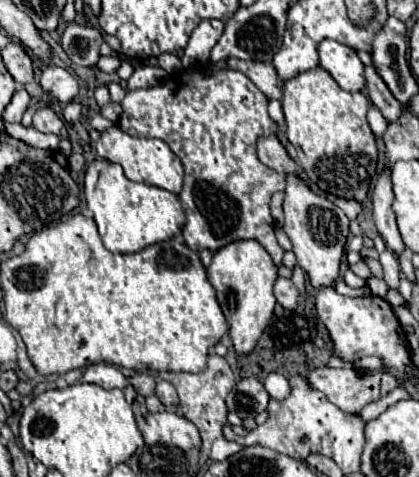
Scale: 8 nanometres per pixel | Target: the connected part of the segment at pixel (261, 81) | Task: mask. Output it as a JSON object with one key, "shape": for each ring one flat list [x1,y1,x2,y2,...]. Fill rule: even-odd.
{"shape":[[230,59,232,67,240,69,268,99,282,99,282,91,278,87,278,75,272,65,258,63,258,61,242,61,242,59]]}

